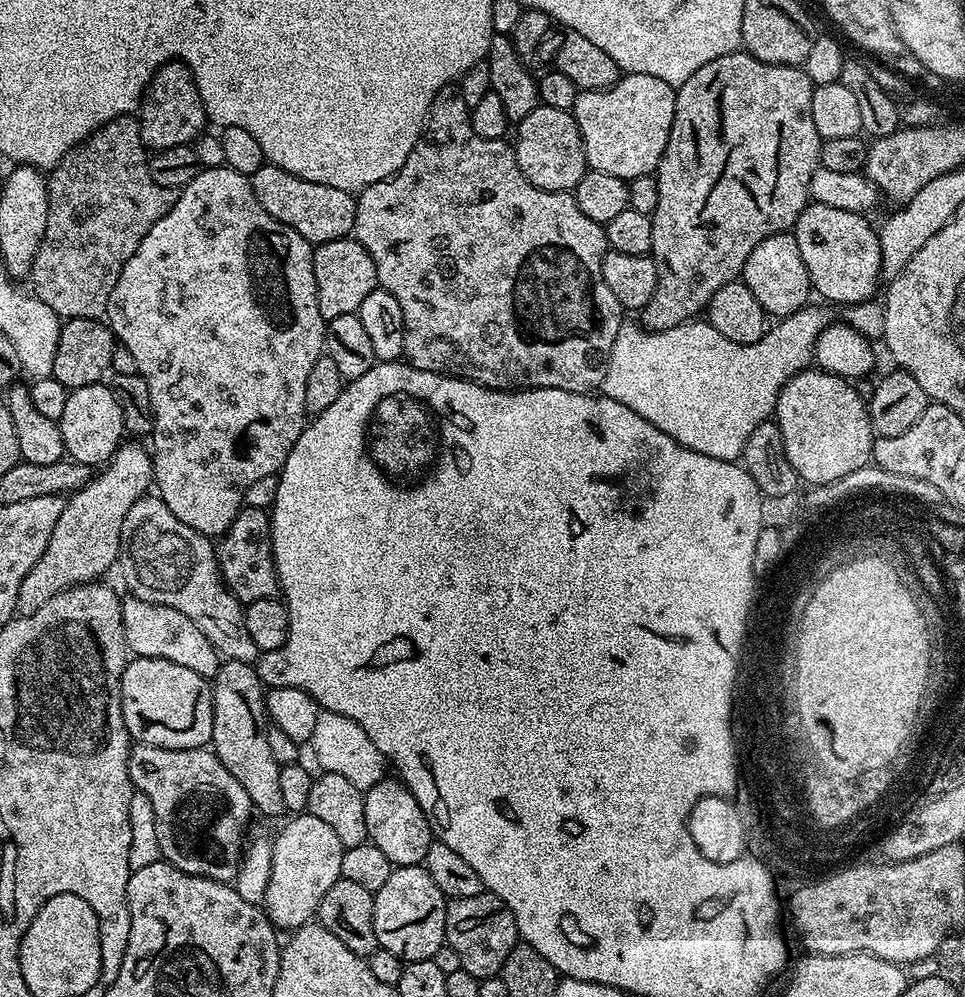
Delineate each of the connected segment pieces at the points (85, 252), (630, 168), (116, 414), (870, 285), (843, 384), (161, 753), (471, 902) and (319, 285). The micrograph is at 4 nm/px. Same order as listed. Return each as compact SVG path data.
M129 114L114 118L109 124L103 124L97 132L92 133L87 140L83 140L77 148L70 149L56 163L56 167L51 169L50 175L47 177L50 214L46 218L46 234L42 234L42 242L38 246L38 254L34 258L34 266L32 267L32 275L30 277L30 283L32 283L30 292L37 300L46 302L46 306L50 306L50 310L57 312L61 318L69 320L73 320L74 318L101 319L108 311L110 294L118 282L118 274L122 274L122 266L126 266L126 262L130 262L134 250L138 250L142 238L146 238L146 234L150 234L154 222L161 220L174 206L178 195L177 189L158 186L158 182L154 182L154 178L150 178L148 158L149 153L144 147L142 134L140 133L140 121L135 115Z
M624 74L611 88L602 92L581 91L576 97L576 105L570 111L584 139L584 156L588 159L588 168L602 174L614 174L627 181L653 175L666 150L675 109L676 88L662 82L662 78L650 78L650 74Z
M104 382L71 389L58 423L65 453L79 464L89 466L107 465L126 436L122 406L118 406L118 398Z
M815 202L808 203L796 220L794 235L802 262L806 262L812 292L832 304L863 304L871 301L876 283L882 280L880 271L880 238L875 227L867 224L859 212L834 210Z
M809 366L784 383L776 403L776 424L782 430L786 458L805 485L847 481L851 472L867 469L872 458L874 433L865 400L858 398L855 383L819 366Z
M133 743L128 753L128 769L133 787L146 794L154 807L161 857L191 876L208 877L224 883L233 881L246 847L244 827L247 826L248 819L254 816L254 809L250 794L246 794L246 790L242 790L238 783L238 778L234 778L230 770L222 766L211 747L170 750L162 746Z
M485 890L470 898L448 900L444 927L445 945L453 948L462 968L474 974L474 978L482 981L500 975L510 950L516 948L519 940L520 931L510 906L506 906L506 902L502 902L502 898L498 898L493 892Z
M354 238L315 245L312 249L312 261L318 306L325 321L338 318L341 314L359 313L362 302L366 302L366 294L378 287L378 270L374 266L374 258L370 258L366 246L362 246Z

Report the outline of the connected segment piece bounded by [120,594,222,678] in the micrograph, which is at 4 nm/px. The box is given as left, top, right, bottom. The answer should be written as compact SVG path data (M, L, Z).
M131 594L120 601L122 606L122 626L124 641L128 643L129 653L133 657L162 658L166 662L175 662L177 666L186 666L186 670L194 670L194 674L205 678L215 677L220 669L222 657L211 644L210 639L181 611L170 606L155 605L154 602L143 601Z

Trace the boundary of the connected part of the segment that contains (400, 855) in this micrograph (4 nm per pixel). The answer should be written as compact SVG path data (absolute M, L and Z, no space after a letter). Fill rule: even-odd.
M385 778L379 780L369 792L364 793L364 821L368 831L368 840L386 858L390 858L393 866L423 865L426 850L434 842L432 828L428 825L422 806L418 806L418 798L399 779Z

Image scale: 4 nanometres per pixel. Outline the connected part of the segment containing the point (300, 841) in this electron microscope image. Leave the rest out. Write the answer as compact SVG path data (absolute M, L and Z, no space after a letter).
M296 814L284 822L280 833L274 836L270 882L262 907L277 929L295 930L315 917L316 907L322 902L326 890L340 879L344 847L338 842L338 834L319 818Z

